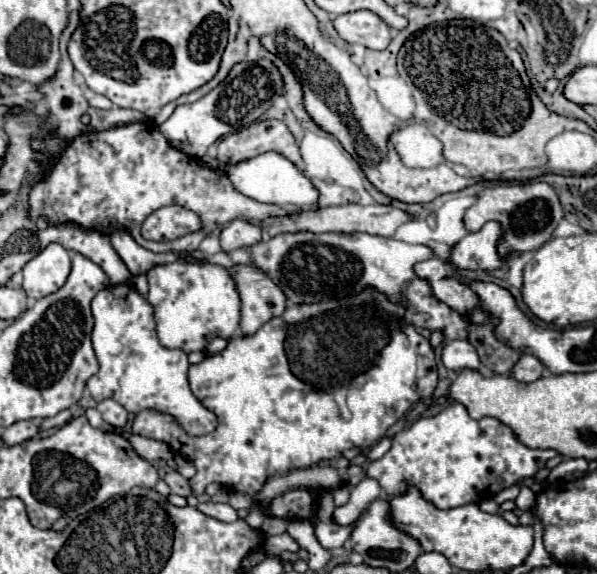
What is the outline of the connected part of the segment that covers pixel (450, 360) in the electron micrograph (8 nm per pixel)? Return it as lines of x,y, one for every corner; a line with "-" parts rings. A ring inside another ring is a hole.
452,340
452,342
444,344
442,362
444,362
446,368
450,368
454,372
464,370
464,368
476,370
480,366
478,354
476,354
474,346
468,340

